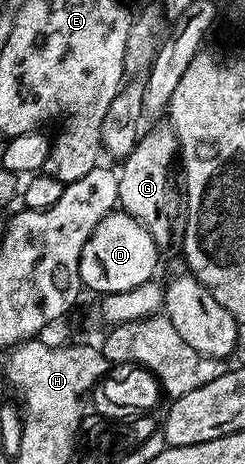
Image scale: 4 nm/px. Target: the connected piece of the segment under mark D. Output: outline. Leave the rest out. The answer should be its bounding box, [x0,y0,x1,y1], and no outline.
[80,211,157,295]

